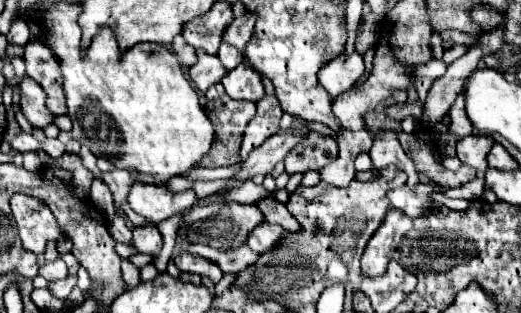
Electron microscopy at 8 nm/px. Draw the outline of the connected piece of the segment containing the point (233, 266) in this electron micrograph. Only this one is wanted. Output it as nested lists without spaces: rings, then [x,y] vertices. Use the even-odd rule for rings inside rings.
[[[192,244],[188,248],[188,252],[212,260],[214,264],[220,266],[222,272],[234,272],[234,274],[238,274],[246,266],[254,264],[256,258],[258,258],[258,254],[252,252],[246,244],[238,246],[236,250],[216,250],[216,248],[210,248],[210,246],[204,246],[204,244]]]

